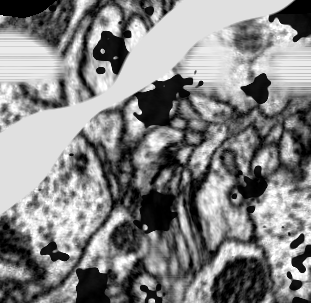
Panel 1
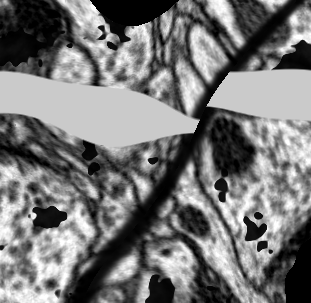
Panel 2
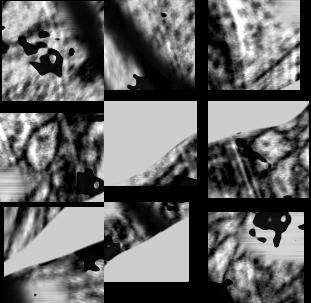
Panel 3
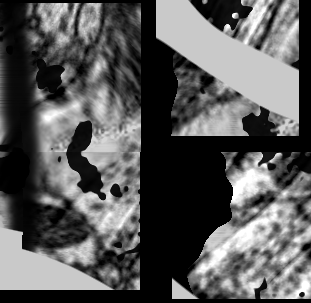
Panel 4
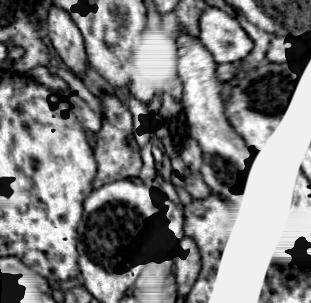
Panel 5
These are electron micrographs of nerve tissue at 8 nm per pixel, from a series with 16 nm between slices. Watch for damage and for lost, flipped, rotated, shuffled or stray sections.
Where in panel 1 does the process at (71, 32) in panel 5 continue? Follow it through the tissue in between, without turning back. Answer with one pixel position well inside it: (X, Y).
(274, 98)

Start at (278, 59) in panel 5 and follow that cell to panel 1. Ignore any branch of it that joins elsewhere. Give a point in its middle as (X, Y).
(43, 85)

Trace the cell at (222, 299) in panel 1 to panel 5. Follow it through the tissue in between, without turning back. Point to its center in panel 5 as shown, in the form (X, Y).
(127, 224)

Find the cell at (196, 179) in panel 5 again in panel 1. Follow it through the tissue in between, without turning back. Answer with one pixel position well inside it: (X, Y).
(157, 265)

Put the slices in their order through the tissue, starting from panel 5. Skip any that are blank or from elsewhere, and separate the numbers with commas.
5, 2, 4, 3, 1

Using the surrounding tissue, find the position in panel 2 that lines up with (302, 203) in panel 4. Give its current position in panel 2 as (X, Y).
(259, 60)

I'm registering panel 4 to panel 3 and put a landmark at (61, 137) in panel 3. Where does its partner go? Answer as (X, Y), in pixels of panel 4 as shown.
(105, 9)

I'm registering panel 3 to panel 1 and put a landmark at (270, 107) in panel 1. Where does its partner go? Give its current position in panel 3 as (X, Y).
(38, 158)

